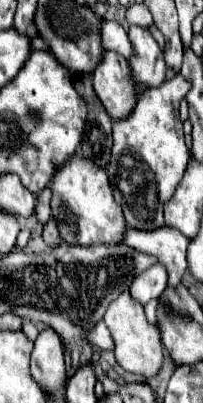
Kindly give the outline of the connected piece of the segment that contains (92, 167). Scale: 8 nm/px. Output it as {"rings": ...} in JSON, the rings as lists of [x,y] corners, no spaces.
{"rings":[[[72,155],[64,165],[60,165],[50,181],[52,189],[52,217],[58,223],[60,235],[70,245],[92,247],[98,243],[116,245],[122,241],[126,231],[126,221],[120,205],[116,205],[108,175],[102,167],[82,155]]]}

